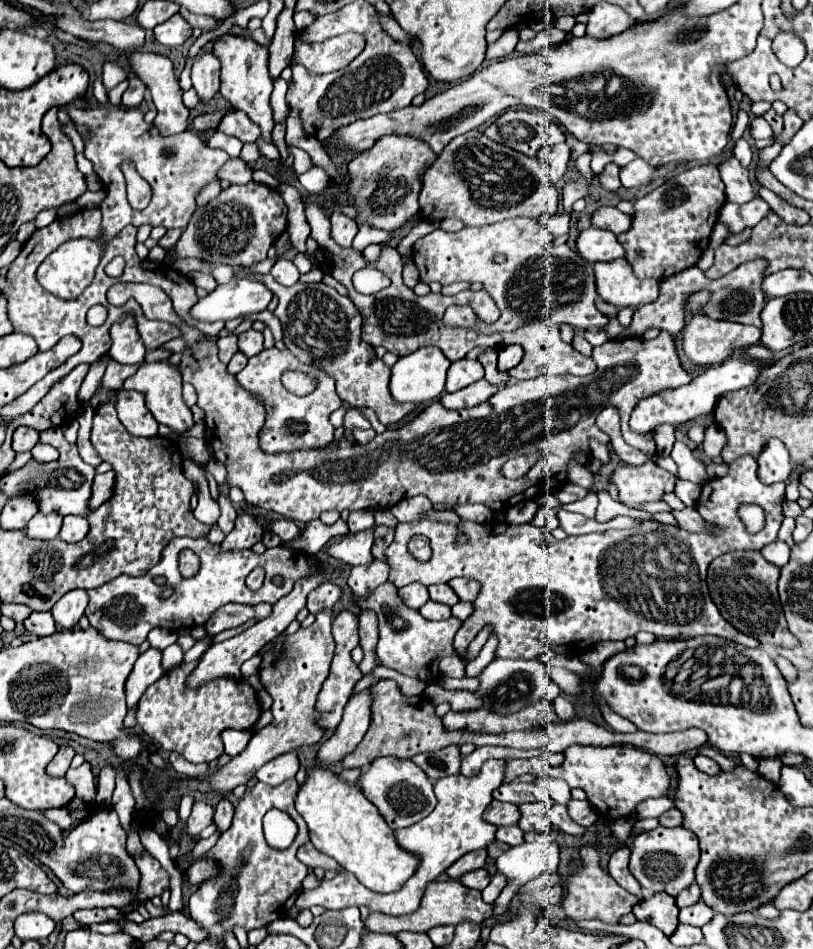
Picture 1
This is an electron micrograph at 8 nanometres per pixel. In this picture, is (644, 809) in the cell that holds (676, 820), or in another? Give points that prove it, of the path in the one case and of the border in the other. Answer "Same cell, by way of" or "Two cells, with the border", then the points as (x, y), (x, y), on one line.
Two cells, with the border (658, 819), (662, 814), (664, 814), (664, 812), (667, 812), (668, 810), (670, 810), (670, 808), (674, 807)

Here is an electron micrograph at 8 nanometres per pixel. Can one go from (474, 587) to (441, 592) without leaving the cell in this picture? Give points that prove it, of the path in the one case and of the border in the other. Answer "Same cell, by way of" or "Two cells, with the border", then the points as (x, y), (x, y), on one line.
Two cells, with the border (448, 583), (456, 591), (459, 601)

